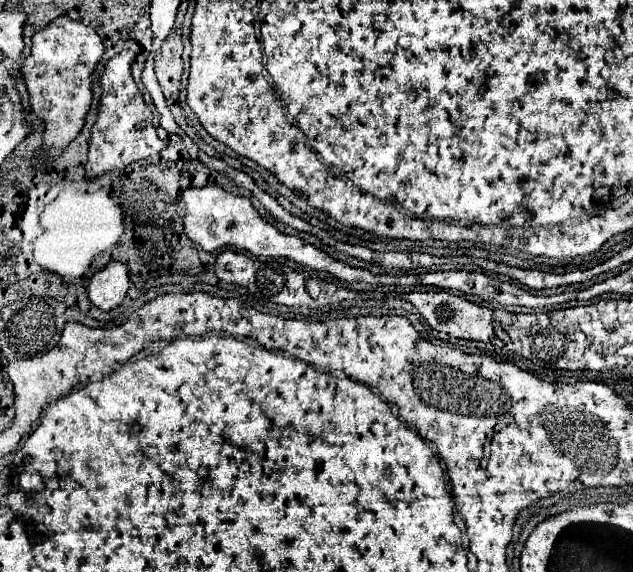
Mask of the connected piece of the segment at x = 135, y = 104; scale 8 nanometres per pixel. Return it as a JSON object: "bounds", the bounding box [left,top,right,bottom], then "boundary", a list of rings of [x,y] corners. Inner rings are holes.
{"bounds":[87,51,167,177],"boundary":[[[121,51],[117,53],[103,71],[101,85],[101,105],[99,105],[99,117],[91,131],[91,143],[89,143],[89,159],[87,159],[87,177],[101,175],[103,171],[115,171],[123,169],[139,159],[151,157],[159,151],[163,151],[167,145],[157,137],[157,131],[153,127],[153,115],[147,107],[141,91],[137,89],[133,77],[131,77],[131,61],[135,53],[133,51]]]}

